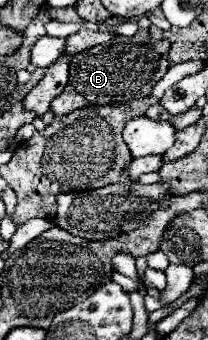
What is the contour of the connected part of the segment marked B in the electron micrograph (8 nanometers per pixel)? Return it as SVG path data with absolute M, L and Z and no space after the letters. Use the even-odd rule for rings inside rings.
M141 29L135 37L115 37L107 45L97 45L91 51L83 51L71 57L69 83L59 97L51 103L55 115L69 115L71 111L87 105L115 105L149 95L157 81L169 71L167 59L169 43L165 39L151 41L149 31Z

